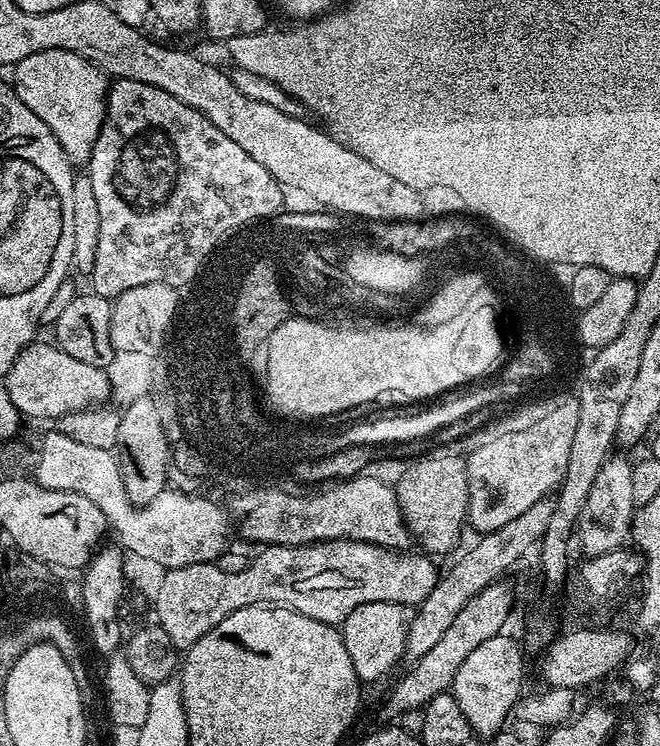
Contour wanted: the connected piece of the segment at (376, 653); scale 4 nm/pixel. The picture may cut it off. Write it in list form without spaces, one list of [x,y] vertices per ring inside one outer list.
[[[366,602],[366,606],[358,606],[346,614],[338,631],[346,642],[346,654],[350,654],[350,662],[354,662],[354,674],[365,685],[390,675],[392,667],[405,659],[404,647],[413,613],[413,609],[406,604]]]

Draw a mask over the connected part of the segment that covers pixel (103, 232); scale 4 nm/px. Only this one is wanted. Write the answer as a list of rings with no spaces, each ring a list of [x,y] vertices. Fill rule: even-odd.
[[[119,78],[113,79],[108,89],[104,121],[94,142],[93,152],[89,156],[86,174],[92,179],[94,198],[98,201],[98,250],[94,253],[94,266],[90,273],[91,291],[97,296],[109,298],[121,296],[126,290],[132,290],[134,286],[146,286],[146,282],[163,282],[167,285],[190,283],[197,264],[207,258],[207,254],[216,247],[219,237],[227,231],[227,228],[247,220],[248,212],[244,212],[244,218],[238,218],[240,212],[236,198],[246,198],[248,192],[266,192],[266,190],[279,190],[282,187],[270,174],[270,170],[266,170],[266,166],[254,162],[254,158],[250,158],[250,154],[246,154],[246,150],[242,150],[238,142],[226,138],[226,134],[222,134],[222,130],[218,130],[218,126],[214,126],[214,122],[210,122],[198,110],[186,106],[186,102],[178,102],[174,94],[166,94],[166,90],[158,90],[158,86]]]

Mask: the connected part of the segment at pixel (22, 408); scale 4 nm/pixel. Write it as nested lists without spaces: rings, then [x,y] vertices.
[[[52,342],[25,344],[10,366],[6,383],[10,402],[14,402],[21,417],[33,416],[36,420],[48,422],[54,422],[67,412],[103,405],[107,401],[104,399],[108,395],[111,397],[114,392],[105,369],[78,362],[78,358],[70,358],[70,354],[66,354]]]

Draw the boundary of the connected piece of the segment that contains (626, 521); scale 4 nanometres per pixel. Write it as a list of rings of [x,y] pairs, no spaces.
[[[613,454],[598,470],[598,478],[594,478],[594,486],[590,486],[590,498],[586,498],[586,506],[582,506],[582,514],[578,521],[578,535],[581,546],[588,556],[600,556],[604,552],[613,552],[629,539],[632,531],[632,518],[636,515],[638,505],[634,502],[632,489],[633,461],[624,456]]]

